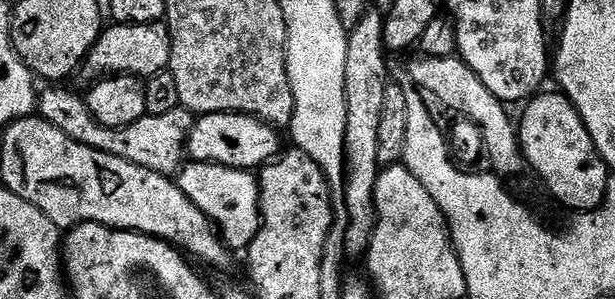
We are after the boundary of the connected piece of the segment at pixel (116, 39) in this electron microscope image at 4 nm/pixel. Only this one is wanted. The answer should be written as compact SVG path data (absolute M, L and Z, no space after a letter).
M164 22L149 25L118 23L102 30L97 43L86 56L83 75L89 81L104 79L111 75L135 75L148 77L168 68L171 61L171 33Z

